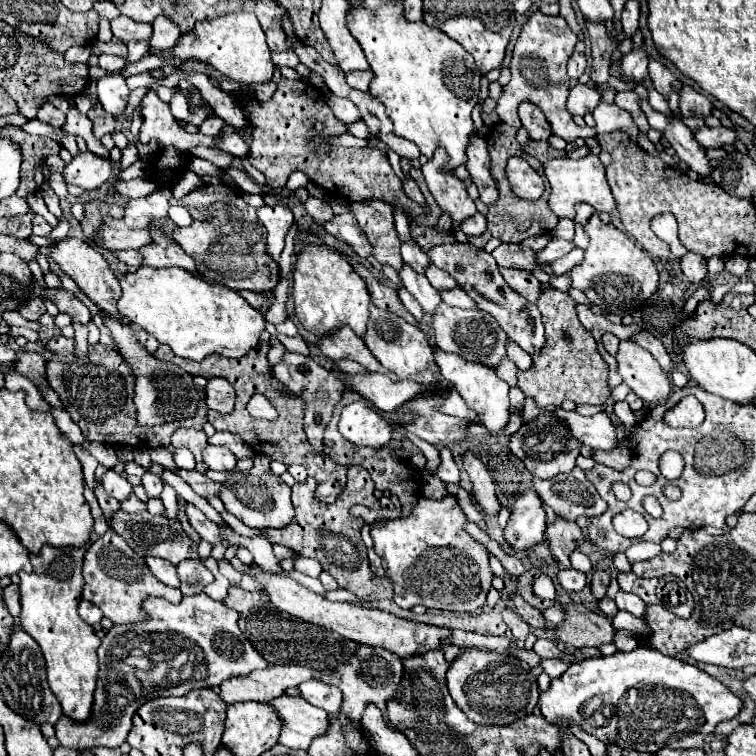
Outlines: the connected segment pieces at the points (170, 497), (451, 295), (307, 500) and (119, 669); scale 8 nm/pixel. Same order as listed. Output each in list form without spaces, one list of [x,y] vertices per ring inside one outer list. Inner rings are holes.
[[[162,481],[162,483],[164,483],[164,491],[162,491],[160,499],[162,499],[162,503],[164,503],[166,517],[178,521],[178,519],[176,519],[176,513],[178,513],[178,493],[176,493],[174,487],[170,487],[166,481]]]
[[[458,287],[454,291],[440,291],[440,297],[446,305],[452,305],[452,307],[462,307],[462,309],[476,307],[474,301],[468,295],[464,295],[464,291],[458,289]]]
[[[362,465],[348,467],[348,483],[336,503],[326,505],[320,503],[312,493],[316,483],[308,477],[304,483],[296,483],[292,487],[292,503],[296,509],[296,519],[284,529],[262,529],[260,533],[274,545],[284,545],[302,557],[318,559],[322,569],[332,573],[338,585],[346,591],[352,591],[360,601],[378,601],[378,599],[392,599],[392,583],[386,577],[376,577],[370,571],[366,545],[360,537],[360,529],[364,519],[356,519],[350,515],[350,507],[364,505],[368,509],[380,509],[378,499],[374,497],[374,483],[370,473]]]
[[[206,593],[182,597],[178,605],[168,603],[160,597],[148,597],[142,603],[144,621],[132,623],[132,625],[114,625],[106,637],[102,639],[102,645],[98,647],[98,659],[100,659],[100,671],[98,671],[98,685],[94,691],[94,705],[88,721],[76,723],[74,719],[68,719],[62,715],[54,729],[56,739],[60,747],[66,749],[88,749],[88,747],[120,747],[128,731],[132,727],[132,717],[140,705],[144,705],[150,699],[156,697],[182,697],[192,689],[214,689],[218,691],[220,683],[238,677],[248,675],[254,669],[266,669],[268,663],[258,655],[258,651],[248,643],[248,639],[238,629],[238,617],[236,611],[226,607],[220,601],[210,599]]]

